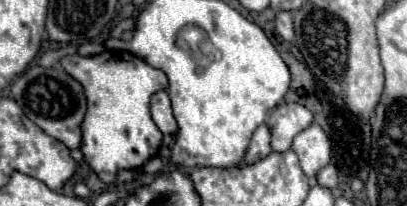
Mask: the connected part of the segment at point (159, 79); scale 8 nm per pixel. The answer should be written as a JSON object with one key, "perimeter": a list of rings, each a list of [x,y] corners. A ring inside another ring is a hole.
{"perimeter":[[[103,51],[99,55],[65,55],[61,67],[73,79],[79,79],[87,95],[87,115],[81,123],[81,151],[85,163],[97,173],[103,183],[113,183],[121,169],[143,167],[149,159],[159,155],[163,133],[155,127],[149,101],[151,95],[167,89],[167,75],[151,67],[133,53]]]}

